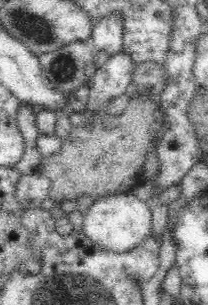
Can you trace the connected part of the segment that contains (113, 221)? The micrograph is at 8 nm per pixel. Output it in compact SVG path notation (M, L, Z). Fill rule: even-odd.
M132 191L115 193L102 196L95 199L89 207L83 208L83 232L94 243L101 247L101 250L112 251L114 253L126 253L126 251L134 250L151 234L152 231L152 212L150 206L145 201L138 199Z

